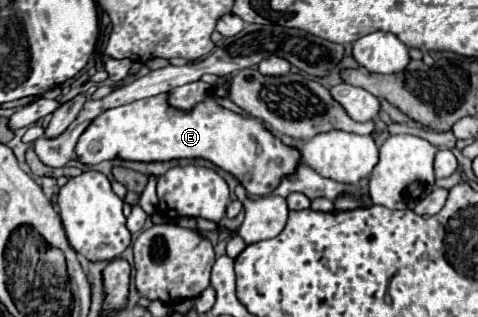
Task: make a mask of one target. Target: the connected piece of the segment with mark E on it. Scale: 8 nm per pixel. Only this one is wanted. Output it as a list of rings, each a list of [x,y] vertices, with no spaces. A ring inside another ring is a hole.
[[[165,93],[101,113],[79,137],[75,153],[85,165],[97,165],[113,157],[127,161],[207,159],[235,175],[247,193],[257,197],[269,195],[283,177],[295,173],[301,161],[301,151],[285,145],[265,129],[263,121],[223,109],[215,99],[207,99],[191,111],[181,111],[167,103]]]

